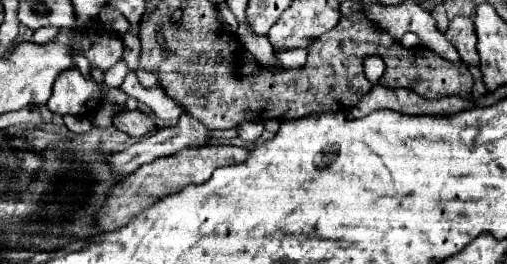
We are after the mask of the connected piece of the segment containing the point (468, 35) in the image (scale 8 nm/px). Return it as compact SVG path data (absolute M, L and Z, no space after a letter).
M455 17L449 23L449 29L445 37L453 43L453 47L459 51L461 61L465 65L477 67L479 65L479 53L477 53L477 35L475 35L475 25L469 17Z

